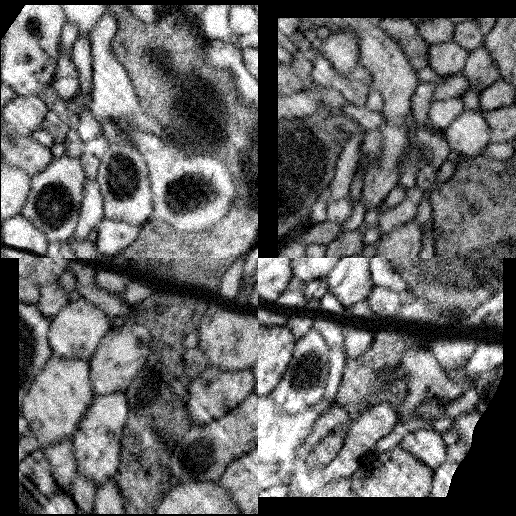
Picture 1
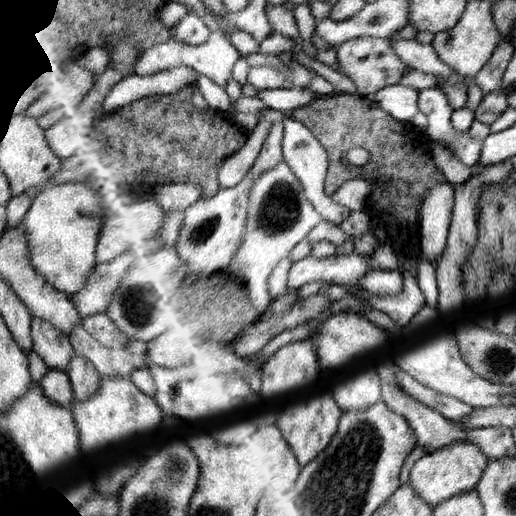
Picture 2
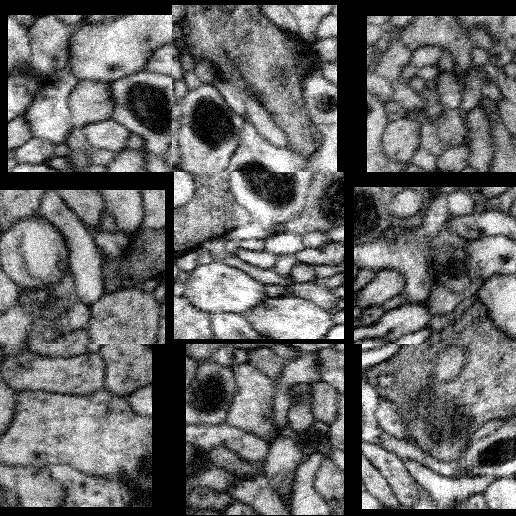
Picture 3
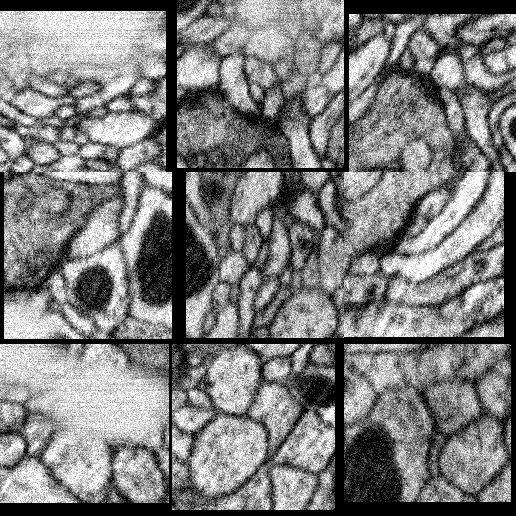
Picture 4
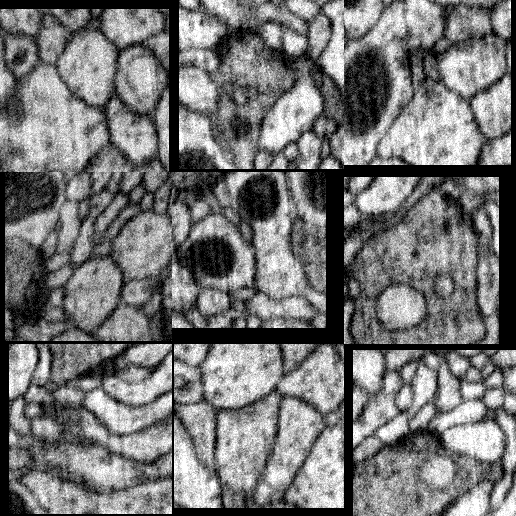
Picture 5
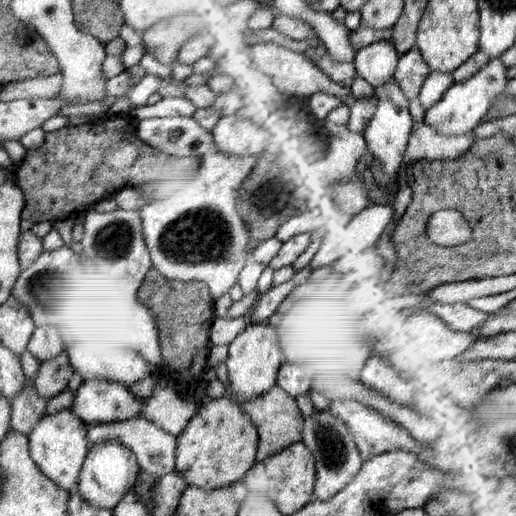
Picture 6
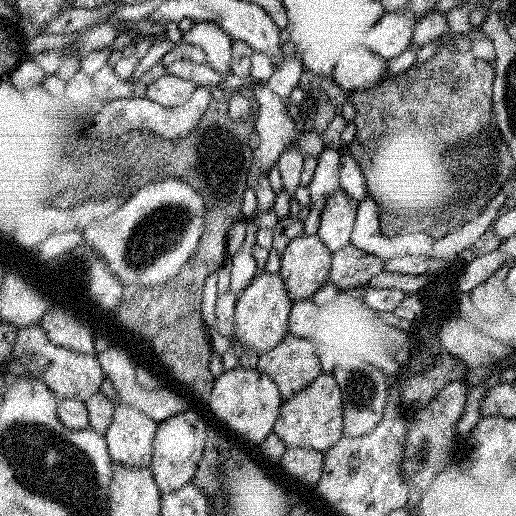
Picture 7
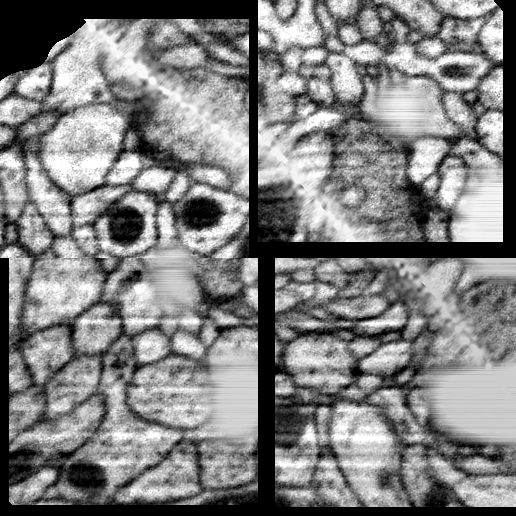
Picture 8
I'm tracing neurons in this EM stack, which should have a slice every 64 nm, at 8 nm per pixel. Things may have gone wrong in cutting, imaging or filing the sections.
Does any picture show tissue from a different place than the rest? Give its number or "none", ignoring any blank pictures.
none

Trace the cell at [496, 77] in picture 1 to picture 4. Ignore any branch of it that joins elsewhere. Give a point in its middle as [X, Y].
[307, 53]

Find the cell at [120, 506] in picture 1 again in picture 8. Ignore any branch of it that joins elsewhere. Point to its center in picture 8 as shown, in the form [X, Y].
[44, 443]

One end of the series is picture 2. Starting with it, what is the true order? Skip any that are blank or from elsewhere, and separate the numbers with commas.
2, 8, 4, 5, 6, 3, 7, 1

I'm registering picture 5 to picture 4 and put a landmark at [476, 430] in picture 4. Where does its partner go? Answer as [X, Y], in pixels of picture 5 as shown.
[476, 39]

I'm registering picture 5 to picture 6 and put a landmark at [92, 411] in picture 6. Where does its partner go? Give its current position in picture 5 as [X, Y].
[115, 33]

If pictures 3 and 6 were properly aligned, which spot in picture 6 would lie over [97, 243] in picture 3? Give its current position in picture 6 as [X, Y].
[141, 415]

